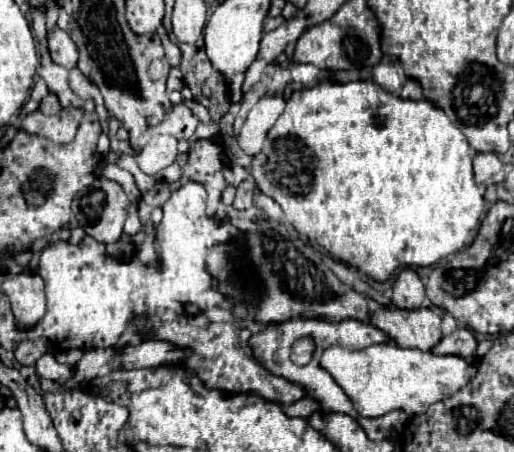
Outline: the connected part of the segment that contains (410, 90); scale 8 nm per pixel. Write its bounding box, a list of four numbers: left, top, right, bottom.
[396,80,422,100]

